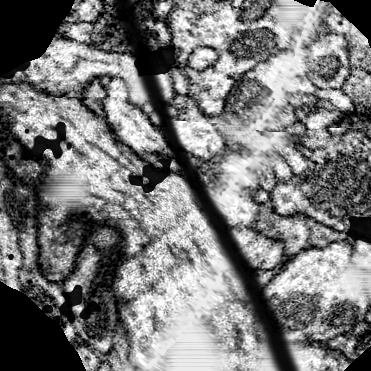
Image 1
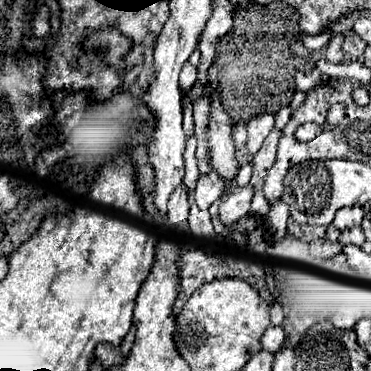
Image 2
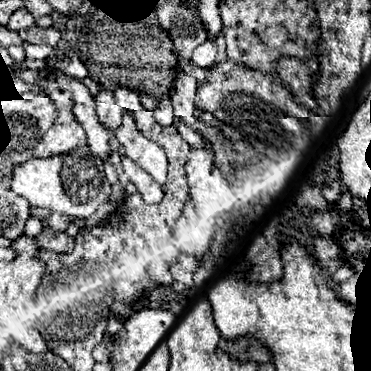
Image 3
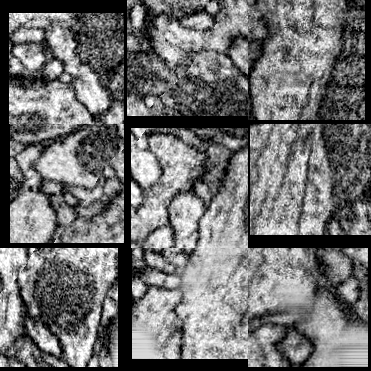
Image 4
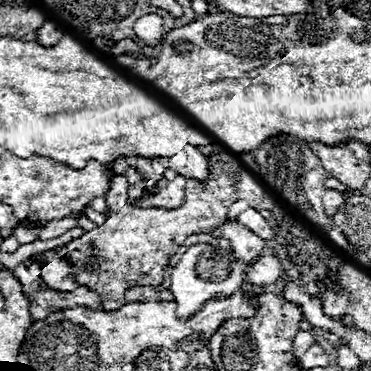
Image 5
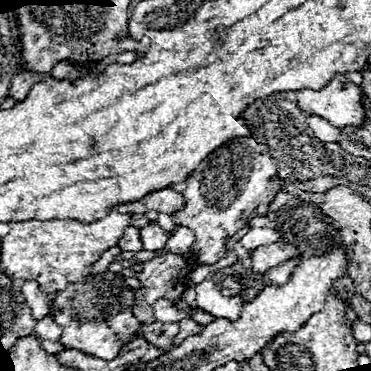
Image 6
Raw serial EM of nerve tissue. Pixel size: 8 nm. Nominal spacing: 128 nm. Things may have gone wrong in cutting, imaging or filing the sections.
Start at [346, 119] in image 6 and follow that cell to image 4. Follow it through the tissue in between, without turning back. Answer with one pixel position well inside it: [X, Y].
[247, 56]

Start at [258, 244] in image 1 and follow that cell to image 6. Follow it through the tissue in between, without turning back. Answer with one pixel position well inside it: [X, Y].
[130, 240]

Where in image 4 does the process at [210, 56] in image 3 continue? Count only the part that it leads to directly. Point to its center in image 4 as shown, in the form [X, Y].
[202, 20]

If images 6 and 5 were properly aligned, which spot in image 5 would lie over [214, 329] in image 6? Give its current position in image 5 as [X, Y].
[177, 305]

